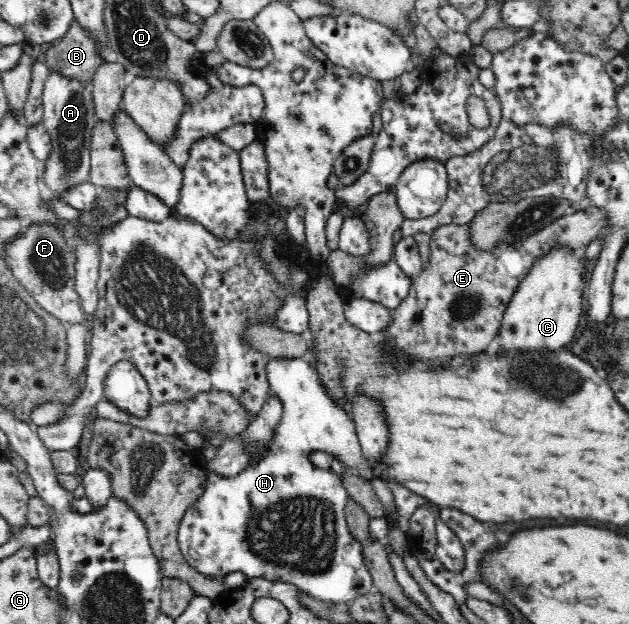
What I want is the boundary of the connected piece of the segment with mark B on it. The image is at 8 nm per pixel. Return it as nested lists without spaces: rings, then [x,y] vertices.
[[[75,21],[65,37],[47,47],[44,64],[49,68],[49,73],[57,72],[65,78],[90,86],[103,60],[97,52],[95,40]]]

